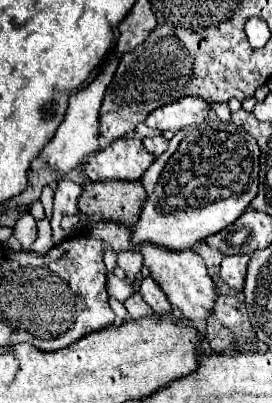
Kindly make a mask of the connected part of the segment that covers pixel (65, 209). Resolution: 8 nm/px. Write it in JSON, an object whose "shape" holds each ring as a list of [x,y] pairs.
{"shape":[[[60,180],[58,182],[58,190],[54,194],[53,216],[50,225],[53,231],[54,244],[60,244],[66,239],[65,232],[60,226],[60,222],[64,216],[72,216],[78,214],[78,198],[82,194],[82,188],[70,180]]]}

